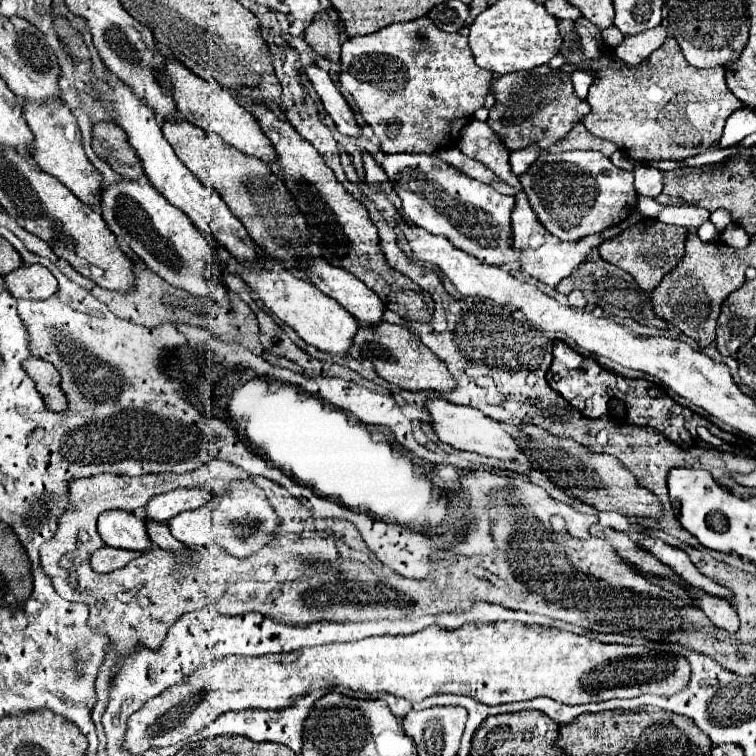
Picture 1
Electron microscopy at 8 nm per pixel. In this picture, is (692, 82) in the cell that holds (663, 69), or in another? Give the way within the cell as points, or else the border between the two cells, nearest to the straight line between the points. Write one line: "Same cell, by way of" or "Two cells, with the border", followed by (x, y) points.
Same cell, by way of (677, 77)

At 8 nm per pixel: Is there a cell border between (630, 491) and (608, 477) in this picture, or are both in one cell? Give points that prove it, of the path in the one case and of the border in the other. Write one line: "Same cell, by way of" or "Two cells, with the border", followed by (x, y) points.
Same cell, by way of (630, 489)

